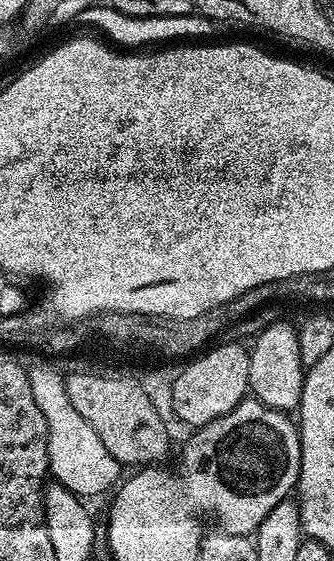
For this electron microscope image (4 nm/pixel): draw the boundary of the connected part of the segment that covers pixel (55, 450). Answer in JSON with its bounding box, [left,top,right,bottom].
[28,364,123,498]

